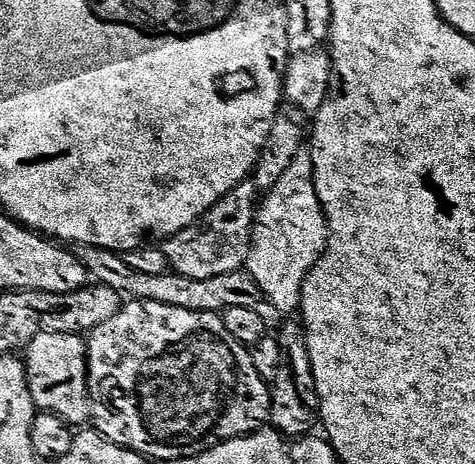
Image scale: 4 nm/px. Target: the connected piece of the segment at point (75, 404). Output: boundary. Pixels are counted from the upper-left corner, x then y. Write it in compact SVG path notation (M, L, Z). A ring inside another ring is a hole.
M42 330L24 349L23 359L31 398L40 411L59 414L74 426L90 423L89 353L86 341L78 333L51 334Z

